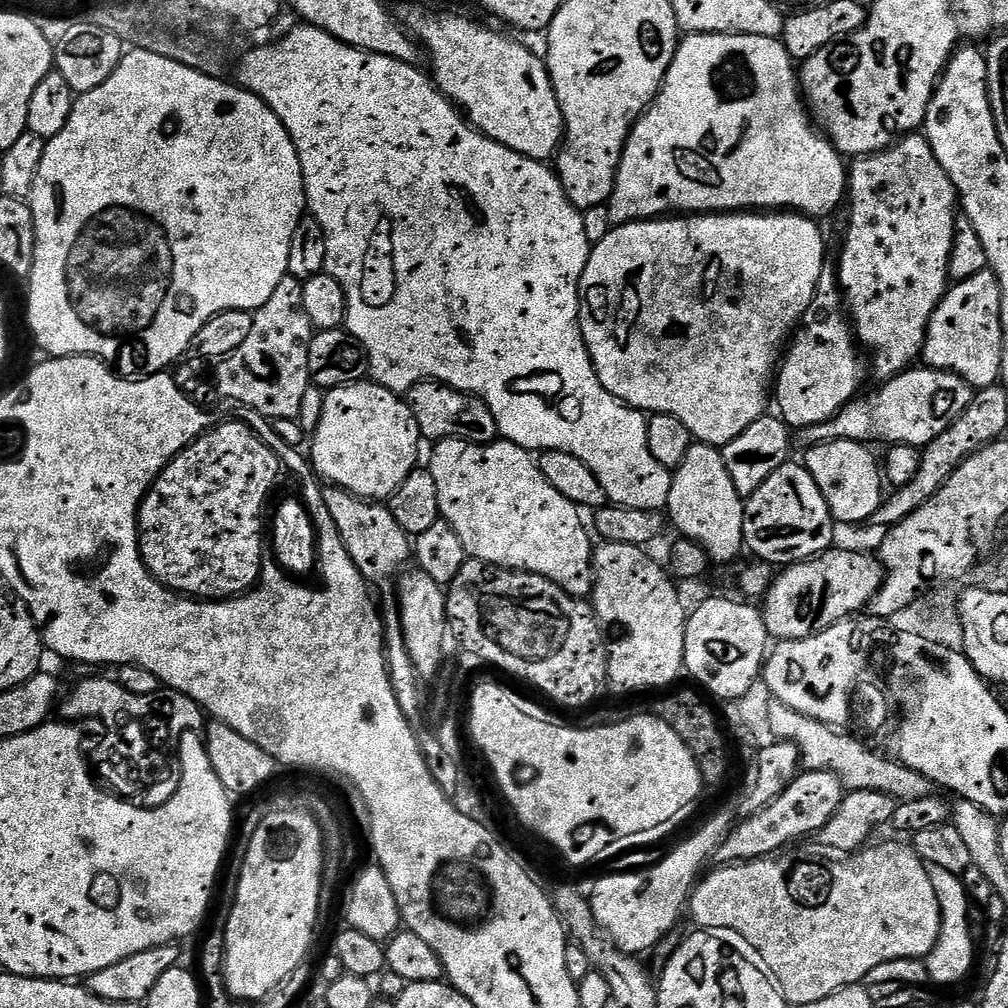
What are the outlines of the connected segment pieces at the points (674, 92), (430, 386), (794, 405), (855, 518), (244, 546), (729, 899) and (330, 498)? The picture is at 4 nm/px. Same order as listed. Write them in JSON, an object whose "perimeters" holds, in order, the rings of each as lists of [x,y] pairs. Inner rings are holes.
{"perimeters":[[[[697,32],[688,34],[681,39],[676,46],[676,53],[670,62],[668,72],[664,76],[664,84],[660,88],[660,92],[653,100],[651,106],[645,110],[643,116],[637,120],[636,125],[632,127],[632,132],[628,135],[628,141],[624,147],[624,153],[620,159],[618,166],[618,174],[614,182],[614,190],[612,197],[606,202],[609,210],[609,218],[613,225],[634,224],[638,220],[654,220],[657,218],[667,217],[669,214],[735,214],[738,212],[747,212],[749,210],[787,210],[797,214],[803,214],[809,218],[821,218],[820,216],[828,216],[835,210],[839,204],[843,205],[846,200],[848,191],[848,168],[846,167],[845,157],[837,152],[836,147],[829,142],[827,136],[812,123],[807,111],[806,105],[802,99],[802,89],[798,83],[798,68],[794,63],[789,52],[784,48],[783,43],[777,38],[762,38],[761,36],[727,36],[726,34],[706,34],[705,32]]],[[[423,380],[407,392],[406,399],[425,441],[464,440],[468,444],[490,444],[500,436],[498,422],[494,422],[494,414],[490,414],[486,402],[449,384]]],[[[825,270],[774,380],[774,404],[780,407],[778,415],[789,429],[803,430],[831,420],[859,393],[856,391],[864,380],[866,360],[860,357],[861,349],[845,312],[837,273]]],[[[828,440],[825,444],[813,444],[802,457],[802,463],[809,474],[818,482],[822,498],[832,511],[832,519],[837,525],[860,524],[871,521],[872,516],[882,503],[880,484],[882,485],[882,468],[872,457],[871,447],[858,440]]],[[[239,419],[232,420],[229,424],[220,424],[209,427],[204,433],[189,446],[170,461],[162,470],[162,474],[154,481],[152,488],[144,495],[144,501],[140,503],[140,515],[138,517],[138,535],[140,537],[140,556],[144,559],[144,565],[148,568],[149,574],[164,587],[172,589],[173,592],[195,598],[198,600],[231,600],[234,596],[243,596],[244,593],[252,591],[257,587],[260,570],[266,563],[264,557],[264,544],[266,548],[266,528],[264,532],[264,503],[268,500],[268,495],[272,492],[272,487],[276,484],[276,479],[282,473],[280,460],[254,434],[250,426],[246,426]]],[[[902,842],[872,844],[841,859],[844,861],[833,870],[832,885],[821,904],[812,900],[811,862],[800,856],[784,855],[788,854],[745,860],[717,867],[717,872],[709,871],[690,897],[690,916],[692,912],[697,929],[717,928],[746,938],[755,959],[774,977],[790,1006],[822,1002],[822,998],[830,998],[830,994],[846,986],[863,982],[866,974],[874,966],[882,966],[882,962],[919,960],[935,950],[940,937],[938,894],[934,894],[928,864],[920,861],[914,849]]],[[[335,486],[324,488],[324,501],[354,566],[358,566],[369,585],[384,584],[392,579],[395,581],[409,567],[414,556],[413,541],[408,532],[398,526],[398,518],[394,518],[387,503],[365,500],[362,496],[347,492],[345,488]]]]}

